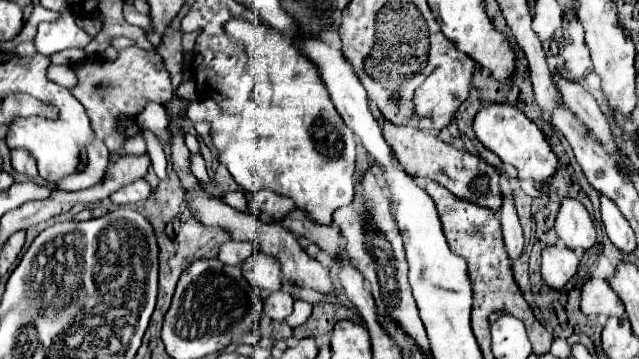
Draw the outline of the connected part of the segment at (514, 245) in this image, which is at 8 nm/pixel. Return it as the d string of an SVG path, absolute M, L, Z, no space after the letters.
M507 200L503 202L503 208L501 208L501 226L503 226L505 248L507 248L509 260L515 262L521 258L521 252L523 252L523 230L521 230L513 204Z

